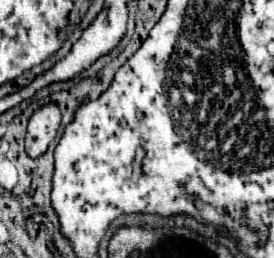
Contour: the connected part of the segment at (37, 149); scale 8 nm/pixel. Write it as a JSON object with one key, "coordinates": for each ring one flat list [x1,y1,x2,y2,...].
{"coordinates":[[46,103,32,113,26,133,26,153,30,157,40,157,48,149,50,141,56,137,60,119,62,115,56,103]]}

